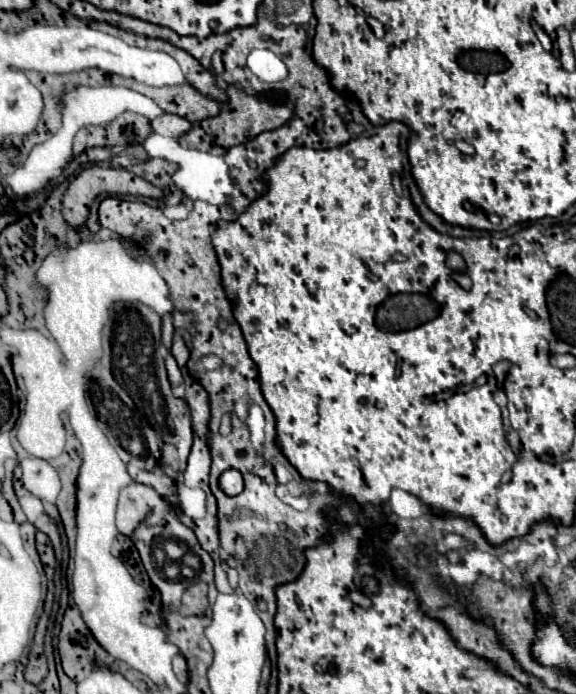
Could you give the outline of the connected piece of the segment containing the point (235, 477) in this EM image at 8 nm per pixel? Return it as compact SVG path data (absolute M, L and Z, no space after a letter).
M228 469L220 475L220 487L226 495L238 495L244 489L244 479L240 475L240 471L236 469Z

